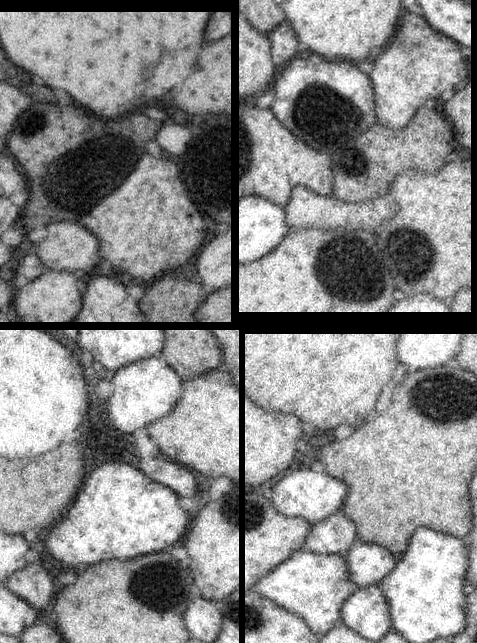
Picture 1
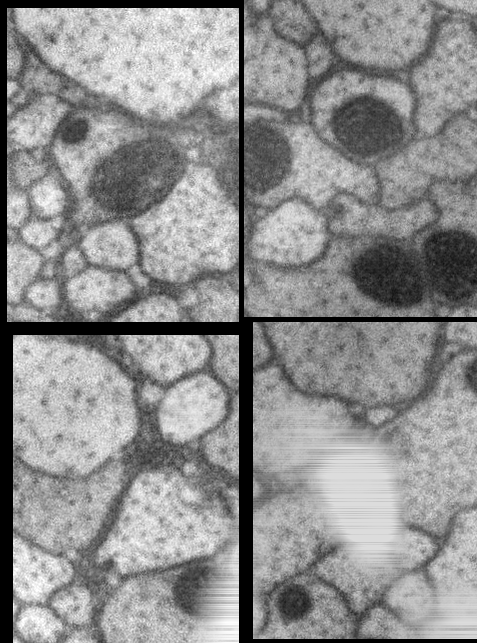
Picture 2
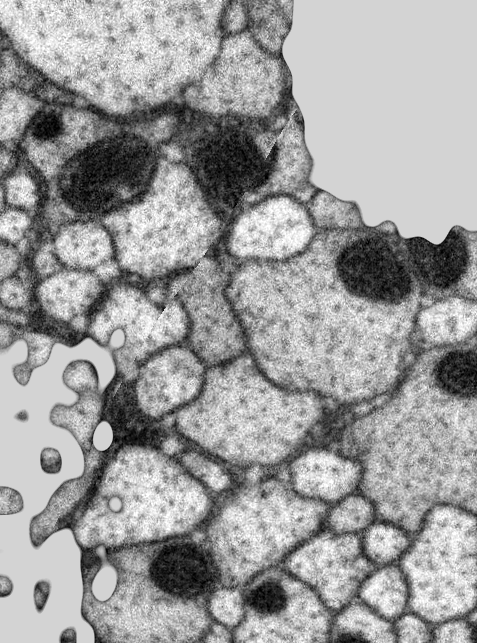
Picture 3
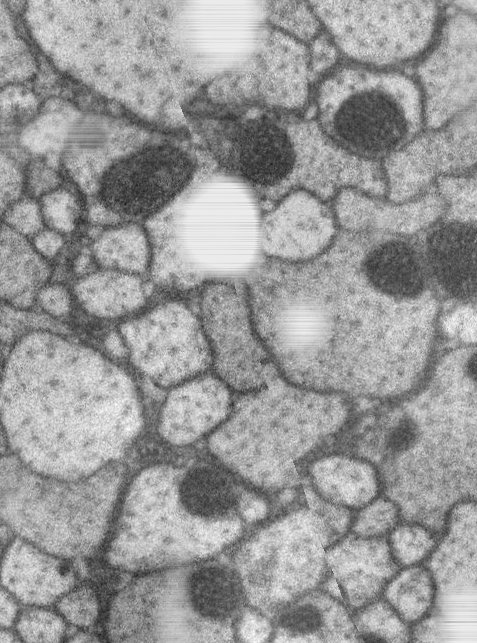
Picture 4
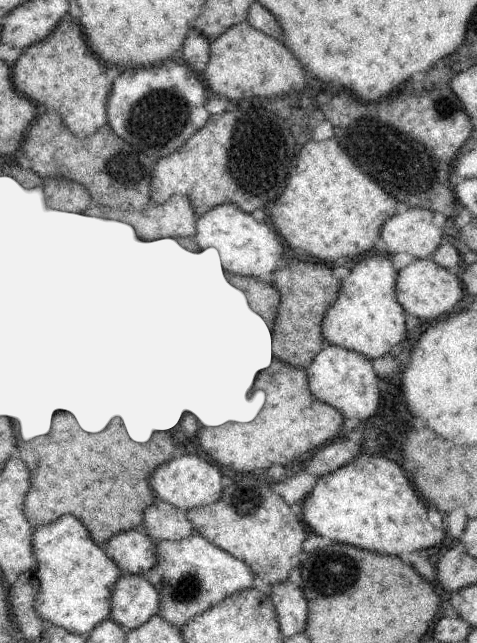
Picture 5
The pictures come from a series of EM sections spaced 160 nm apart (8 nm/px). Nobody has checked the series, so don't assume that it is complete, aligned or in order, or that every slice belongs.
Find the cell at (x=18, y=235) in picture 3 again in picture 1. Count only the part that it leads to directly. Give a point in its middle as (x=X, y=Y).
(x=2, y=213)

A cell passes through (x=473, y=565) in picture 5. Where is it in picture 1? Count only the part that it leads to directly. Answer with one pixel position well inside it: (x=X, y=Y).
(x=36, y=584)

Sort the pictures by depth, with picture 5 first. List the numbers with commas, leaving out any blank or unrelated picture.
5, 1, 3, 2, 4

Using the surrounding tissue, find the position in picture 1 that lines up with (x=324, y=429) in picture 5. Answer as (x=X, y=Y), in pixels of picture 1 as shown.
(x=152, y=437)

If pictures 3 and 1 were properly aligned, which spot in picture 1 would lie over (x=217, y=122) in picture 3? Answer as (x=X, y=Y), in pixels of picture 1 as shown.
(x=214, y=124)

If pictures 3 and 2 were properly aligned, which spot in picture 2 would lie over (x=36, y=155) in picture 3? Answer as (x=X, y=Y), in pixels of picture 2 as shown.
(x=48, y=153)

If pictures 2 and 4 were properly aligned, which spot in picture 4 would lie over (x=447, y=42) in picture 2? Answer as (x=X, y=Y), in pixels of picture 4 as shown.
(x=438, y=36)

